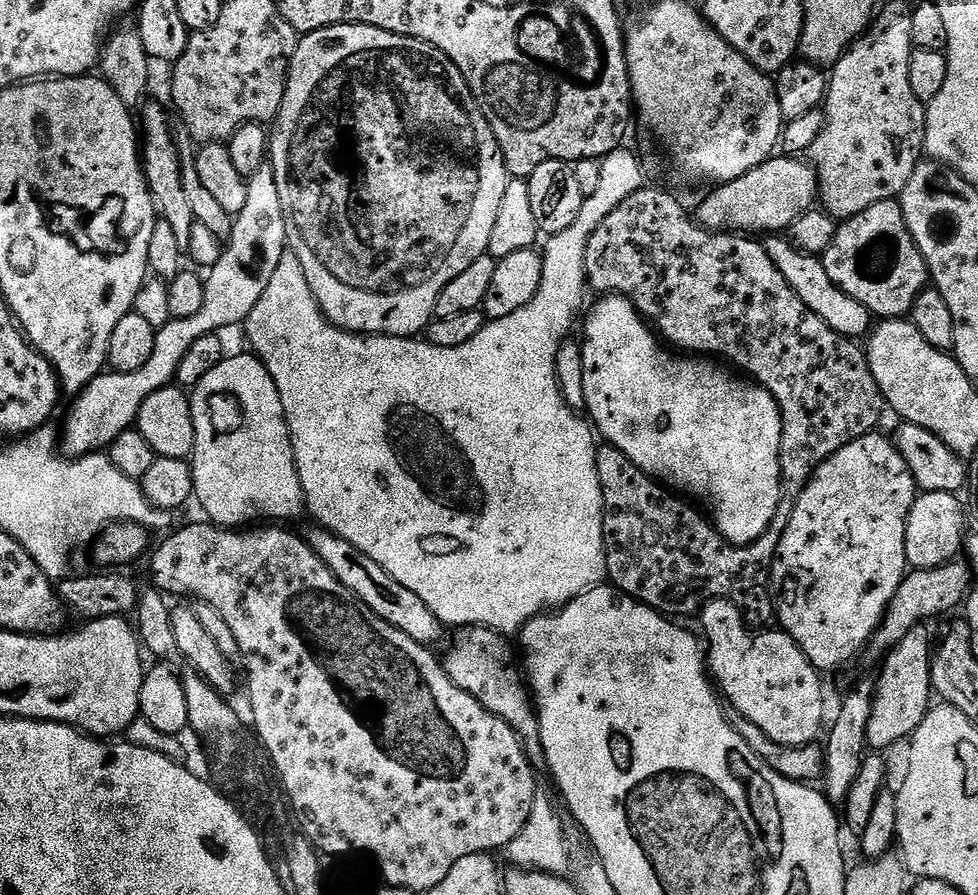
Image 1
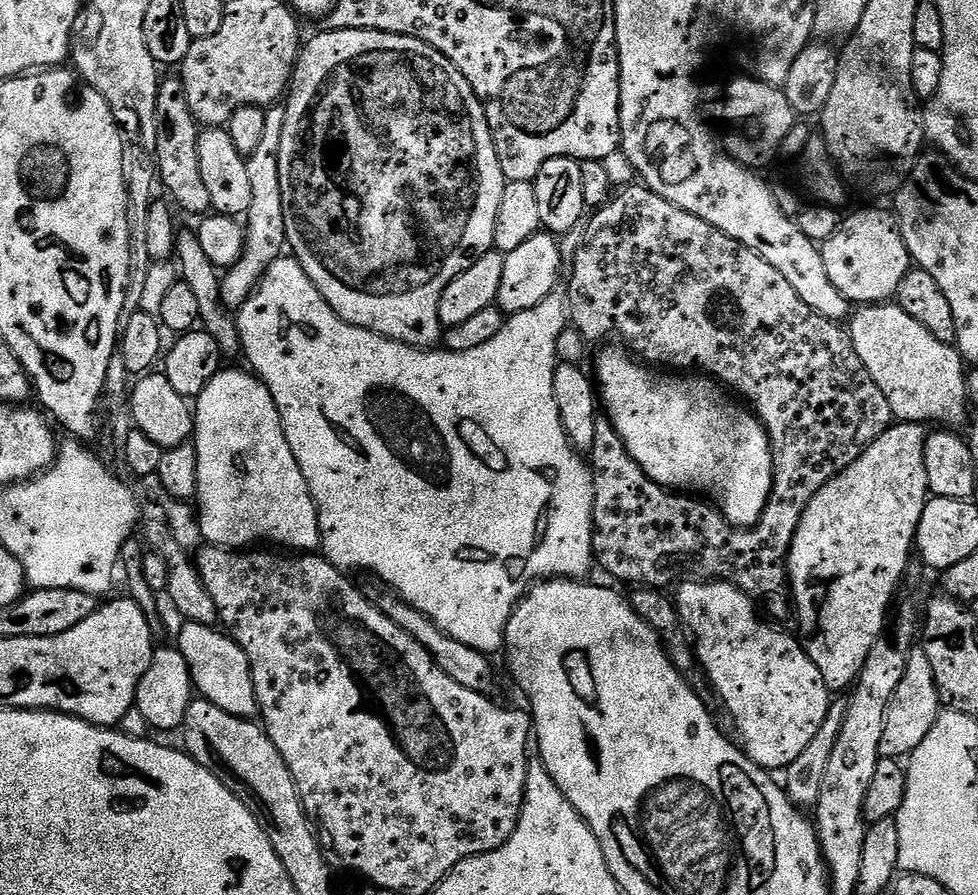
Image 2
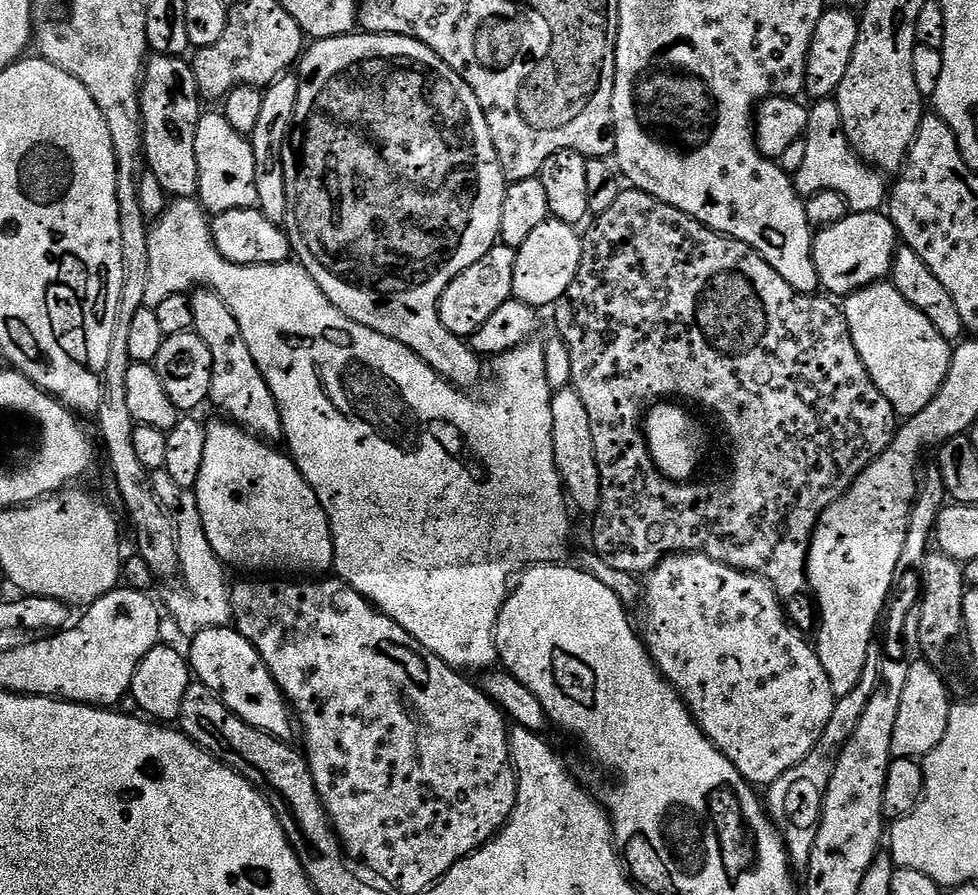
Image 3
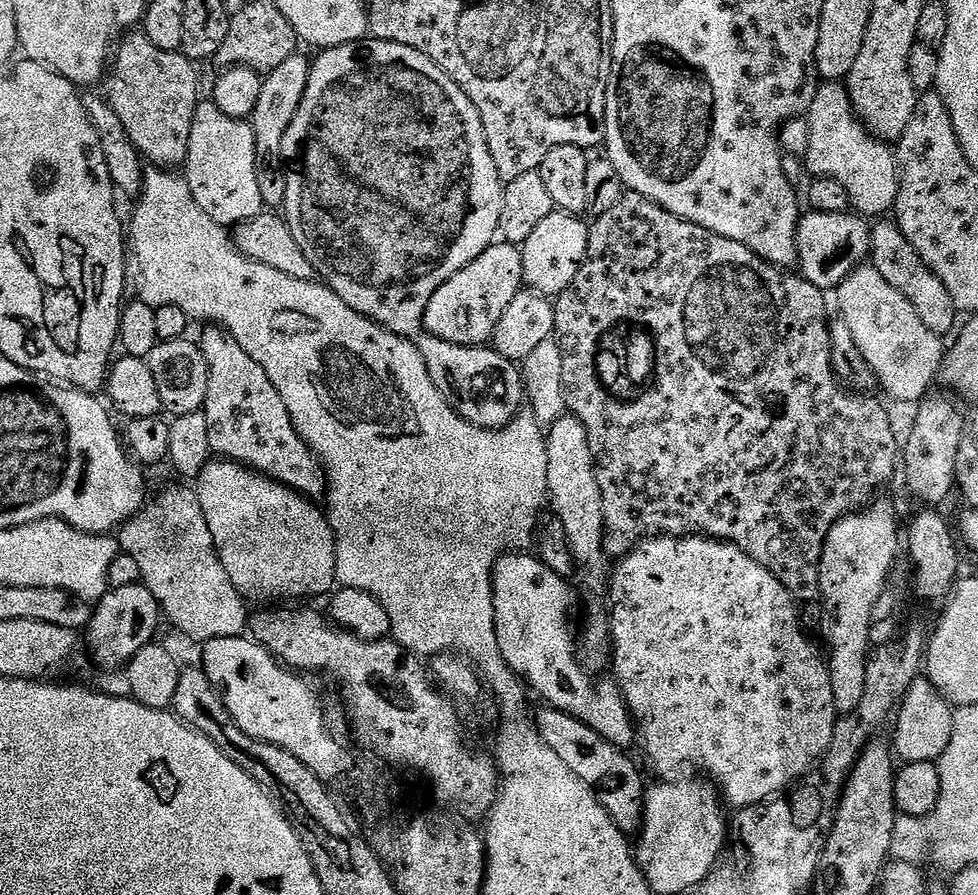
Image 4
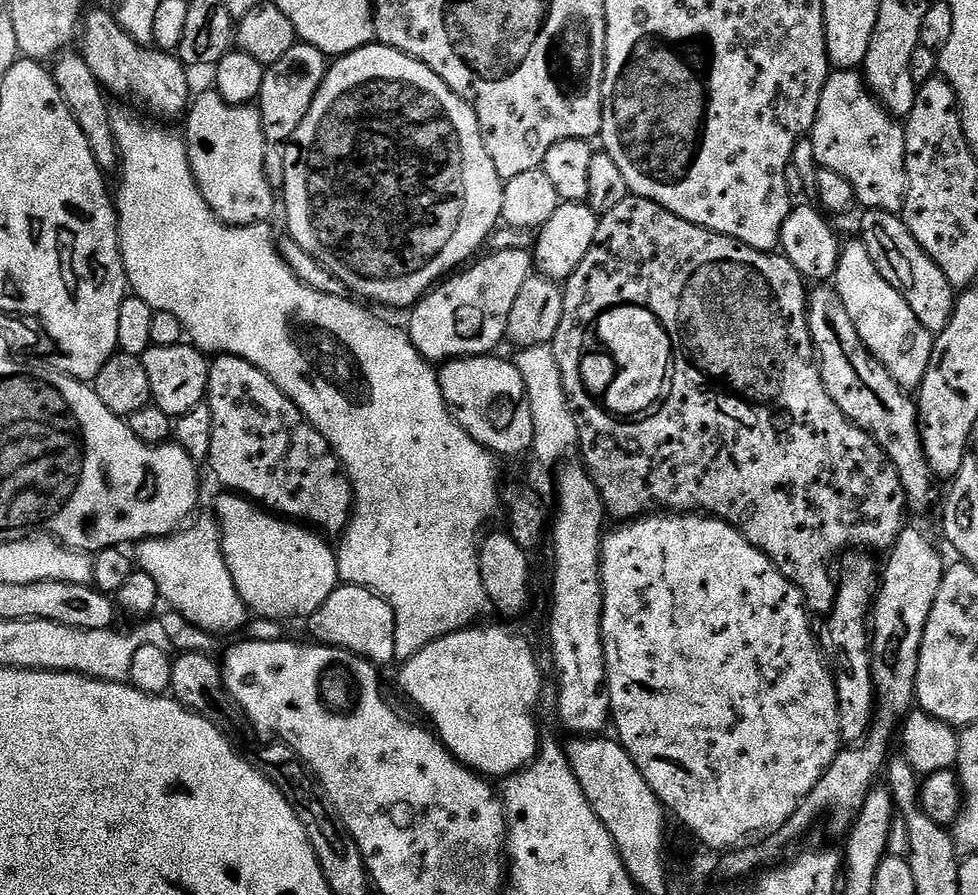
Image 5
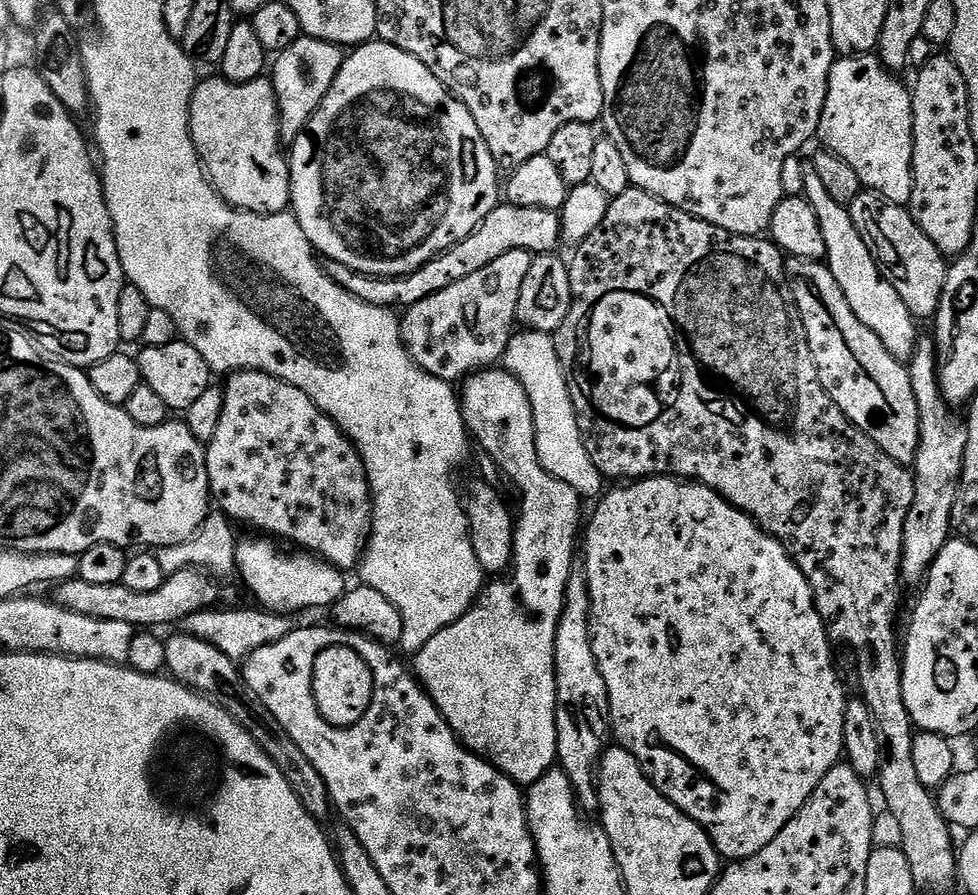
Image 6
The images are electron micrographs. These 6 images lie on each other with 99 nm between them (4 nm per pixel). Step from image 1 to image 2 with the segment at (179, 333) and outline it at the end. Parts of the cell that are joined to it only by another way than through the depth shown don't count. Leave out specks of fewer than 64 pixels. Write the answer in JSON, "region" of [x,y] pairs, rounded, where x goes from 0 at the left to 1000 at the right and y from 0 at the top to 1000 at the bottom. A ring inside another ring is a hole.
{"region":[[[278,118],[270,126],[272,145],[268,145],[268,155],[264,168],[253,175],[256,194],[256,235],[252,238],[252,258],[249,261],[249,282],[239,298],[228,305],[225,314],[225,335],[230,344],[244,346],[261,326],[272,302],[292,277],[292,244],[288,235],[288,203],[286,202],[286,169],[288,168],[288,141],[292,141],[290,121]]]}

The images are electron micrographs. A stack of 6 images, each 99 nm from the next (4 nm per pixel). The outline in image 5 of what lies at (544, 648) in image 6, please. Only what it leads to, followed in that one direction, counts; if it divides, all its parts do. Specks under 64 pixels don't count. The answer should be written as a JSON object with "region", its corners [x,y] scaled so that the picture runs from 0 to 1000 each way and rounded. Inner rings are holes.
{"region":[[[510,397],[472,398],[449,408],[450,435],[462,466],[485,489],[485,494],[508,511],[532,509],[543,502],[546,489],[546,467],[538,440],[538,427],[522,401],[510,402]],[[491,701],[456,708],[412,739],[408,743],[409,769],[442,803],[441,812],[447,823],[474,857],[496,869],[518,869],[540,857],[552,840],[554,821],[548,810],[548,790],[552,787],[556,755],[543,717],[534,707]]]}

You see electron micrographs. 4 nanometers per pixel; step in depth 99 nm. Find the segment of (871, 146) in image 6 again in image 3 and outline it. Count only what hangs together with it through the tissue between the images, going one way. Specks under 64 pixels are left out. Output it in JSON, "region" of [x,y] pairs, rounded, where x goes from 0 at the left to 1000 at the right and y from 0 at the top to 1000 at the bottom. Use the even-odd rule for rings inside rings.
{"region":[[[854,111],[835,112],[826,121],[826,146],[820,154],[824,159],[824,179],[812,193],[814,213],[819,220],[825,221],[837,215],[853,212],[865,221],[868,238],[898,237],[905,231],[910,218],[909,202],[904,202],[907,200],[883,182],[869,163]]]}

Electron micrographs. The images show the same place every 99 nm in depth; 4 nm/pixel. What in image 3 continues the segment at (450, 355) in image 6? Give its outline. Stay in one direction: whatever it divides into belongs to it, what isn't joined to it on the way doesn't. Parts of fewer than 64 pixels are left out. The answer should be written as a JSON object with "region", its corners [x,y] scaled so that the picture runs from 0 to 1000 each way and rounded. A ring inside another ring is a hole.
{"region":[[[513,272],[506,273],[500,282],[493,284],[485,297],[472,302],[468,311],[461,313],[448,337],[448,351],[452,364],[460,373],[471,378],[481,378],[513,342],[513,337],[525,334],[526,293],[528,278],[518,277]]]}

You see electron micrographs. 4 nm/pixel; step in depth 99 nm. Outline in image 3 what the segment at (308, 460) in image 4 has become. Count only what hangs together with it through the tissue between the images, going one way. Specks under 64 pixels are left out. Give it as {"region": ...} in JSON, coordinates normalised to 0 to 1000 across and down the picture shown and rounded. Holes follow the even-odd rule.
{"region":[[[201,322],[195,327],[198,346],[198,369],[211,388],[217,401],[217,435],[213,441],[215,451],[222,456],[226,466],[238,474],[244,474],[251,483],[265,487],[271,494],[282,494],[290,486],[286,459],[282,453],[280,440],[276,440],[276,431],[272,431],[272,422],[268,422],[268,413],[260,404],[256,390],[252,388],[252,378],[247,378],[247,368],[243,364],[243,355],[227,337],[227,333],[216,322]]]}

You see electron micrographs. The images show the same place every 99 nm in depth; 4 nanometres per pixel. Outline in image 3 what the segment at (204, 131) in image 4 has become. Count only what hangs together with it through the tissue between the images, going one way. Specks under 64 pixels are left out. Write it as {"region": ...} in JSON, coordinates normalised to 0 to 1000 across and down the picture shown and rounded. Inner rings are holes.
{"region":[[[210,124],[206,128],[198,154],[198,172],[202,177],[202,223],[210,238],[263,231],[258,158],[251,149],[239,145],[224,124]]]}

